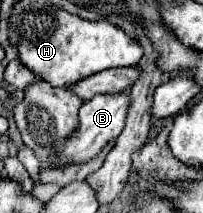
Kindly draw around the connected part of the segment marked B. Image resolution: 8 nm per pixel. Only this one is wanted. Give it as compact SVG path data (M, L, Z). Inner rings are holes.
M99 94L99 96L83 102L83 106L79 110L79 124L75 128L75 134L71 134L71 138L65 142L61 152L51 156L55 166L85 164L91 158L95 158L105 148L107 142L115 140L121 134L125 116L127 116L127 108L129 108L129 94Z

